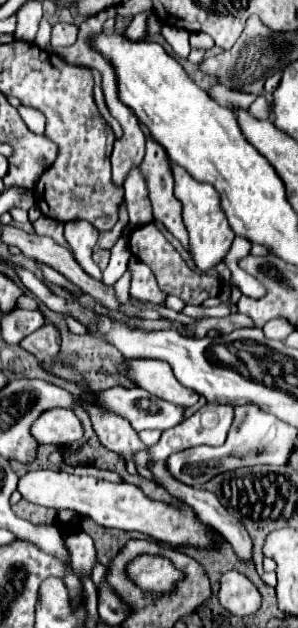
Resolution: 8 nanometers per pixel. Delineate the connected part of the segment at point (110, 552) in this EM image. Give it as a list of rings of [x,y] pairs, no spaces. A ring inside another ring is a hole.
[[[83,516],[81,518],[81,528],[95,540],[95,548],[97,548],[97,560],[109,568],[113,558],[121,552],[121,548],[127,544],[127,540],[147,540],[147,542],[153,542],[157,544],[159,540],[153,538],[153,536],[147,536],[147,534],[137,534],[137,532],[123,532],[123,530],[109,530],[109,528],[103,528],[99,524],[95,524],[91,518]]]

